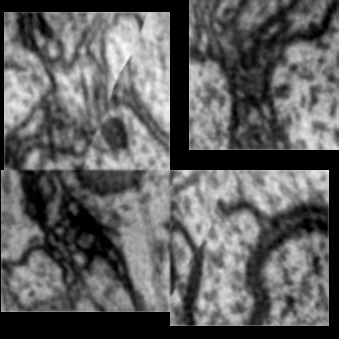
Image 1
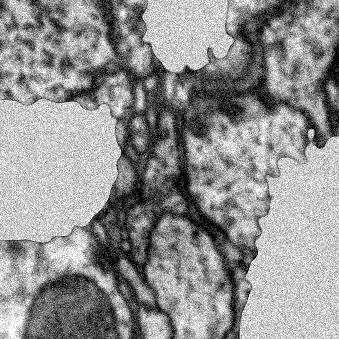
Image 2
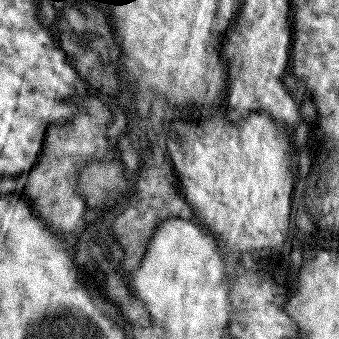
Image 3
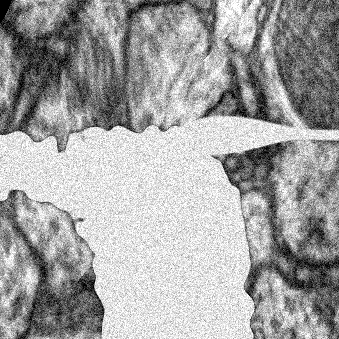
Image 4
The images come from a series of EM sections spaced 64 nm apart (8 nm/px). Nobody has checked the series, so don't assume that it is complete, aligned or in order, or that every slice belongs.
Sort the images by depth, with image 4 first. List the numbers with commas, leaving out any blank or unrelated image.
4, 2, 3, 1

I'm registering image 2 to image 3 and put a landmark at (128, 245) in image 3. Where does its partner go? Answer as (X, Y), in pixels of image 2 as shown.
(135, 239)

